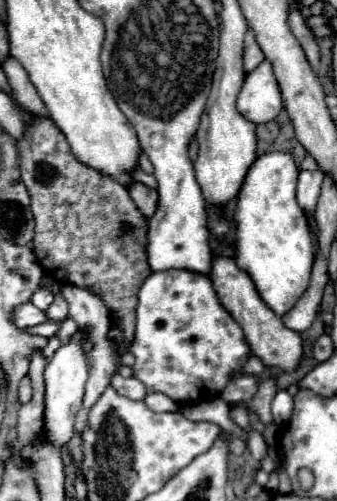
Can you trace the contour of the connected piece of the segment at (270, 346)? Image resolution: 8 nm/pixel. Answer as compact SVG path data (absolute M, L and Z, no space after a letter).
M218 255L212 259L212 269L210 269L208 277L210 277L210 281L218 293L220 303L230 311L230 315L242 327L242 331L250 343L252 353L256 357L260 357L262 363L268 367L294 371L302 359L302 339L296 331L290 331L282 323L282 317L274 315L274 311L270 311L270 307L266 307L266 303L256 293L256 287L254 287L254 281L250 279L250 275L246 275L246 271L242 271L234 263L232 257Z

